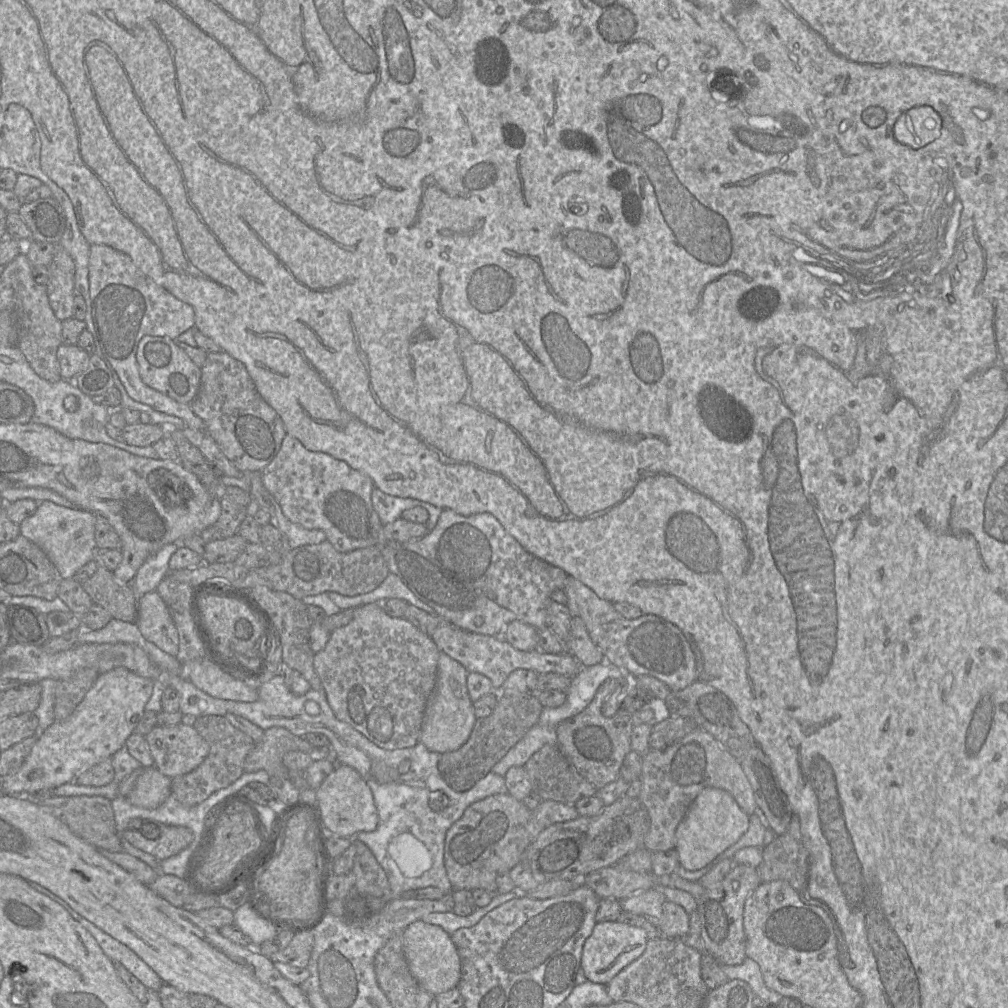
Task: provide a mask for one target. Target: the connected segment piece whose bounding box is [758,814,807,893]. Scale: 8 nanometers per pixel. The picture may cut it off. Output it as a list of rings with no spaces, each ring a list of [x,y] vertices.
[[[796,815],[784,834],[762,848],[758,872],[762,882],[782,880],[799,893],[803,890],[807,880],[806,849]]]

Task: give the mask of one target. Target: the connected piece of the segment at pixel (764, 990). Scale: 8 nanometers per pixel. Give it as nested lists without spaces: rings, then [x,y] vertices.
[[[746,957],[740,965],[720,964],[720,967],[729,980],[738,979],[747,982],[754,994],[764,1002],[777,1005],[783,997],[765,985],[759,964],[751,958]]]

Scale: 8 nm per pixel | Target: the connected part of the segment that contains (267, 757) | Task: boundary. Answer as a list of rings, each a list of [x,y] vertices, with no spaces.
[[[274,726],[264,730],[262,740],[255,744],[244,761],[244,772],[265,770],[269,777],[288,777],[283,757],[289,751],[301,751],[313,761],[332,758],[330,746],[314,747],[304,737],[296,736],[289,730]]]

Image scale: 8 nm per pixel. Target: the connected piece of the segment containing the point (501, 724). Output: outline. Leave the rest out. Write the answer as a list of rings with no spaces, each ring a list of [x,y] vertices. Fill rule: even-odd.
[[[537,693],[500,695],[493,712],[476,719],[468,740],[459,749],[441,753],[439,770],[444,782],[456,791],[471,789],[538,722],[542,710]]]

